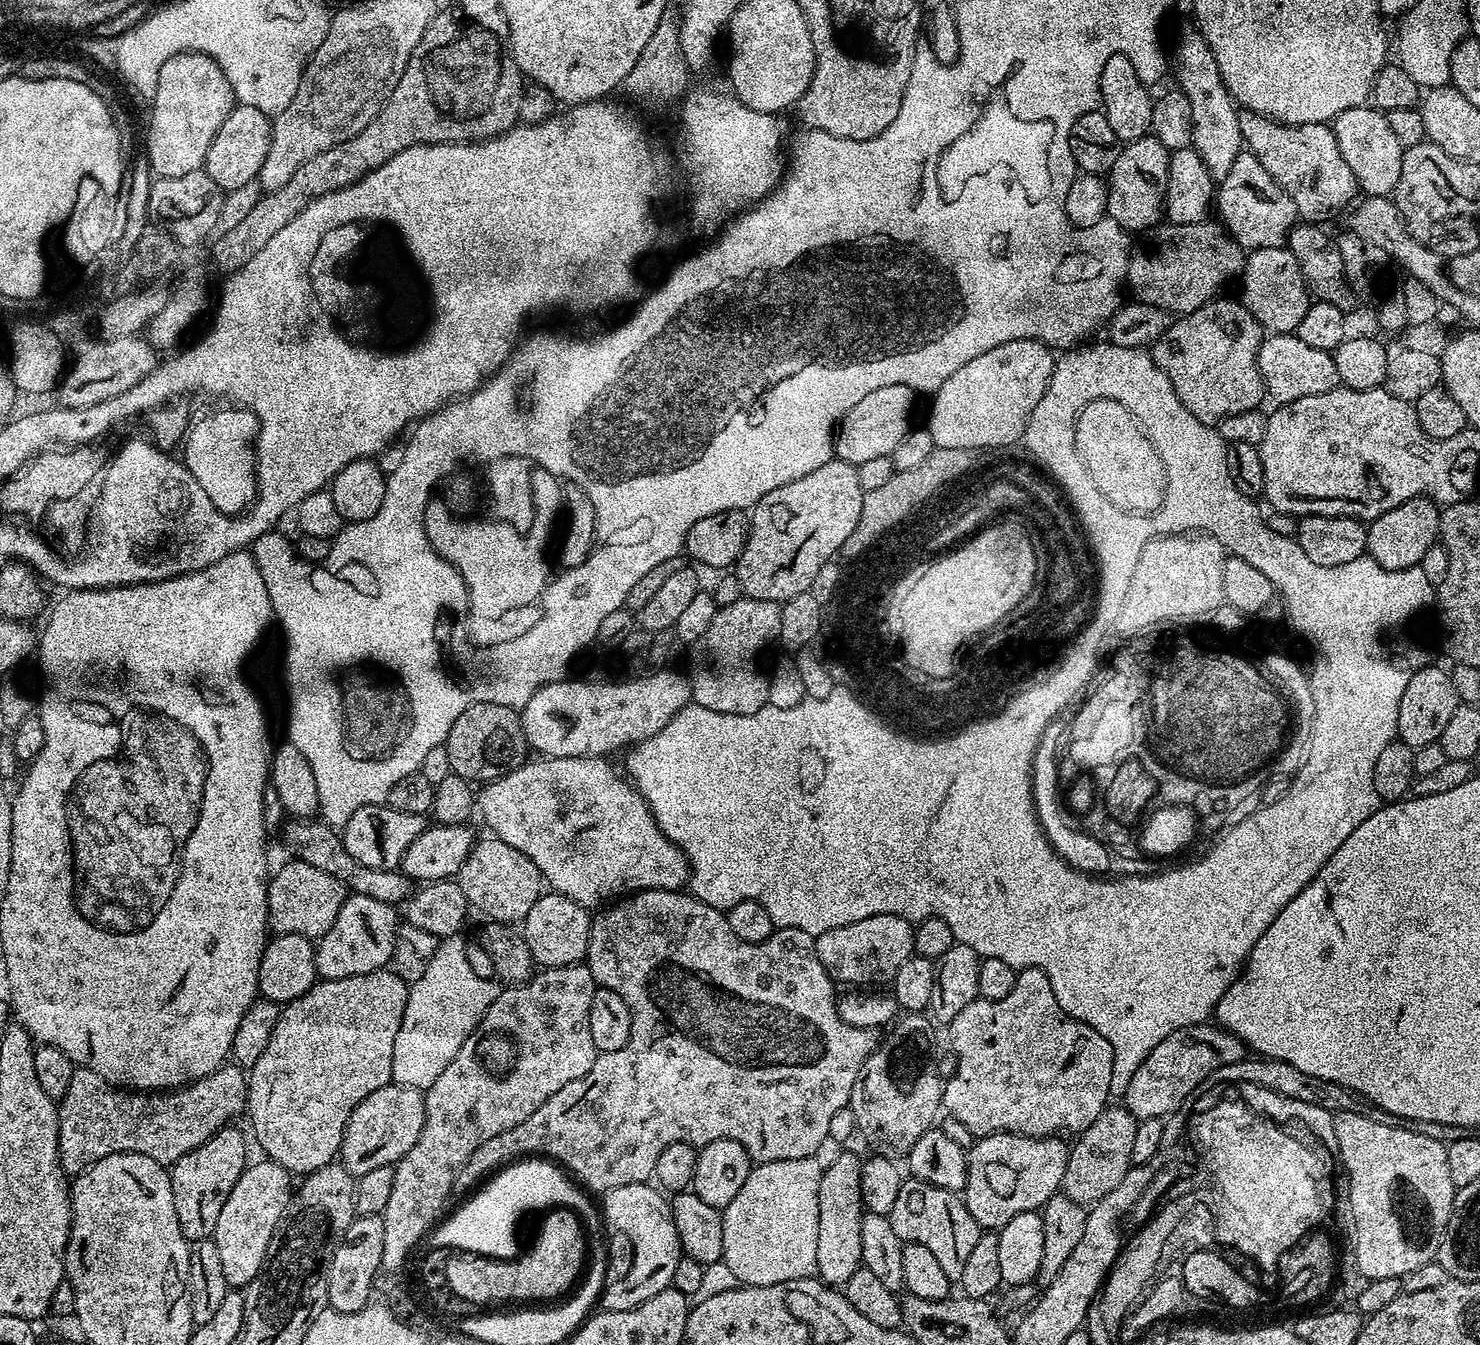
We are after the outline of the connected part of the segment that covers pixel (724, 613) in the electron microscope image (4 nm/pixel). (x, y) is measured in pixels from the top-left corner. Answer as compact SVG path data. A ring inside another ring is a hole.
M742 598L730 606L717 608L706 634L691 645L691 703L718 714L754 714L769 707L769 673L764 668L764 651L777 643L780 635L780 604L774 600Z

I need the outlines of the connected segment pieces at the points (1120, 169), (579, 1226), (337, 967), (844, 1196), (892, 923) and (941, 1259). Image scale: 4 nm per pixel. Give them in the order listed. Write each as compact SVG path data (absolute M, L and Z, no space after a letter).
M1152 134L1137 140L1129 140L1121 147L1118 158L1106 180L1107 215L1118 222L1118 226L1125 233L1144 232L1152 227L1155 229L1161 223L1165 215L1164 195L1168 189L1169 155L1169 150Z
M563 1206L549 1211L544 1217L536 1232L536 1241L529 1246L528 1252L521 1251L512 1258L512 1292L496 1292L496 1306L519 1300L552 1302L555 1296L562 1295L568 1287L571 1289L577 1283L586 1264L585 1226L577 1213Z
M349 895L340 905L334 926L330 926L315 945L317 977L337 980L381 971L391 961L397 927L398 912L393 905L377 902L374 898Z
M840 1156L820 1173L818 1182L818 1262L819 1279L829 1286L843 1286L850 1274L861 1268L862 1218L866 1209L862 1202L860 1164L848 1156Z
M874 914L874 918L862 918L862 922L850 922L850 926L838 926L838 930L826 930L826 934L815 937L816 957L837 985L862 986L858 984L887 985L898 974L898 966L906 962L912 951L913 921L898 914Z
M915 1178L905 1179L898 1190L894 1210L887 1218L900 1240L926 1246L926 1250L934 1253L948 1281L960 1281L966 1258L974 1251L982 1229L957 1193L947 1192Z

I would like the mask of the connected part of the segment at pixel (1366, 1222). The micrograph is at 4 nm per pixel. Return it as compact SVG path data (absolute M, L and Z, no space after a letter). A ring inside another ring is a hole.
M1337 1112L1333 1115L1334 1134L1338 1138L1338 1159L1344 1163L1348 1171L1348 1204L1352 1207L1352 1224L1356 1227L1356 1268L1364 1275L1365 1281L1378 1278L1407 1278L1411 1272L1419 1273L1424 1265L1437 1259L1440 1243L1446 1234L1446 1226L1450 1222L1452 1203L1456 1197L1454 1182L1450 1182L1450 1169L1446 1162L1446 1146L1442 1142L1434 1142L1434 1138L1425 1138L1423 1134L1410 1130L1398 1130L1398 1126L1382 1126L1370 1118L1362 1118L1362 1114L1353 1112Z

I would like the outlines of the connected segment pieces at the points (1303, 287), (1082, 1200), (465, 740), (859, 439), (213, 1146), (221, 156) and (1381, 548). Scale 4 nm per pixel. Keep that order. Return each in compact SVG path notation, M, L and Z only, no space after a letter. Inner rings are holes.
M1286 246L1253 249L1245 259L1240 276L1241 303L1265 331L1287 335L1293 333L1310 303L1310 294L1294 254Z
M1109 1105L1083 1129L1082 1138L1069 1149L1066 1170L1061 1189L1063 1195L1079 1204L1091 1206L1114 1190L1122 1182L1132 1166L1138 1119L1123 1105Z
M478 702L462 710L462 714L454 718L454 726L450 726L450 734L442 745L442 753L452 767L449 768L451 775L469 782L491 782L502 778L520 767L525 759L524 752L528 751L528 740L520 725L520 712L494 702Z
M882 386L874 394L866 394L858 406L854 406L838 425L834 436L835 459L845 460L847 464L861 464L870 458L891 456L894 446L910 430L908 419L912 416L912 399L914 393L910 386Z
M236 1126L219 1128L202 1146L190 1150L171 1165L172 1193L174 1194L174 1214L178 1214L178 1226L190 1242L207 1240L218 1226L218 1214L234 1190L234 1182L246 1167L249 1159L248 1148L244 1145L244 1136Z
M237 103L232 113L222 122L218 134L214 134L214 142L210 142L210 150L206 150L203 171L225 193L238 190L240 186L259 177L262 162L266 162L266 150L270 150L273 121L262 110L254 110L254 106Z
M1426 496L1410 498L1410 502L1402 502L1402 506L1394 506L1394 510L1386 510L1377 520L1367 525L1367 555L1378 566L1386 570L1406 570L1415 568L1420 563L1422 554L1437 543L1440 534L1440 513L1435 500Z

